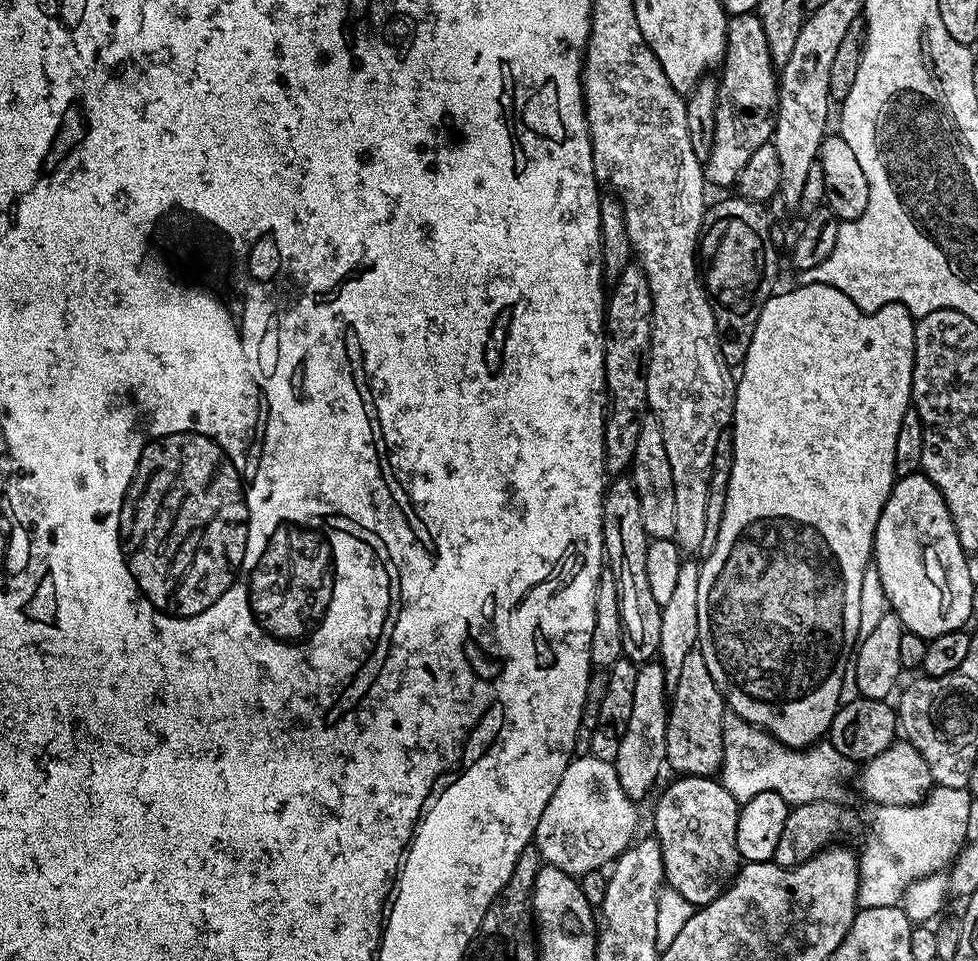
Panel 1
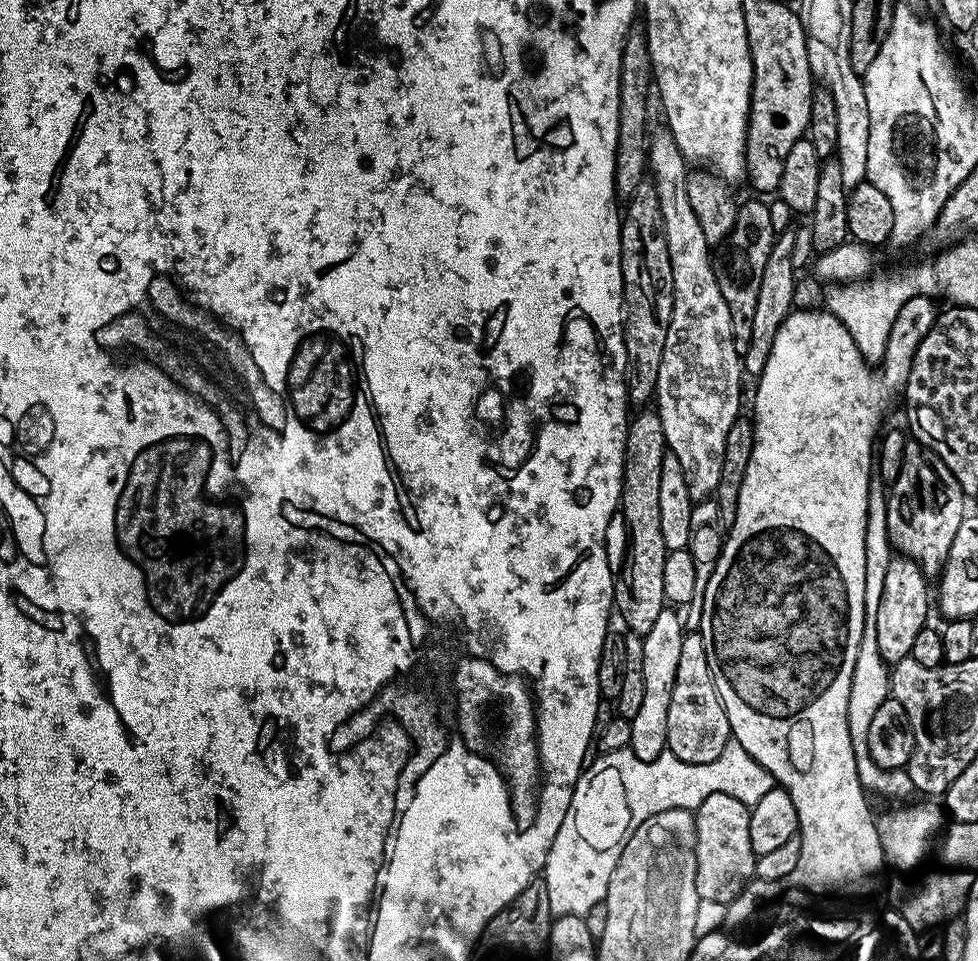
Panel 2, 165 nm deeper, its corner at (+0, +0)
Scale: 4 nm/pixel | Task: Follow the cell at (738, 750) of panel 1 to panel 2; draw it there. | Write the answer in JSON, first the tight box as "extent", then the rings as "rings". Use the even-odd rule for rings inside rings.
{"extent":[542,738,773,917],"rings":[[[731,738],[725,739],[714,762],[701,764],[682,762],[682,758],[667,750],[650,762],[642,762],[642,758],[632,753],[629,747],[597,755],[593,765],[580,773],[570,798],[570,806],[566,810],[566,818],[562,818],[558,834],[554,834],[554,846],[550,846],[550,854],[544,863],[542,879],[550,898],[553,917],[584,917],[590,910],[594,910],[594,906],[603,904],[610,886],[610,874],[614,874],[614,866],[618,866],[618,858],[622,858],[626,842],[630,842],[630,838],[651,816],[671,808],[695,810],[702,802],[706,802],[706,798],[710,798],[710,794],[730,794],[738,798],[738,802],[751,806],[762,799],[762,794],[770,794],[773,787],[772,775],[758,762],[754,762],[754,758],[742,750],[737,740]]]}

